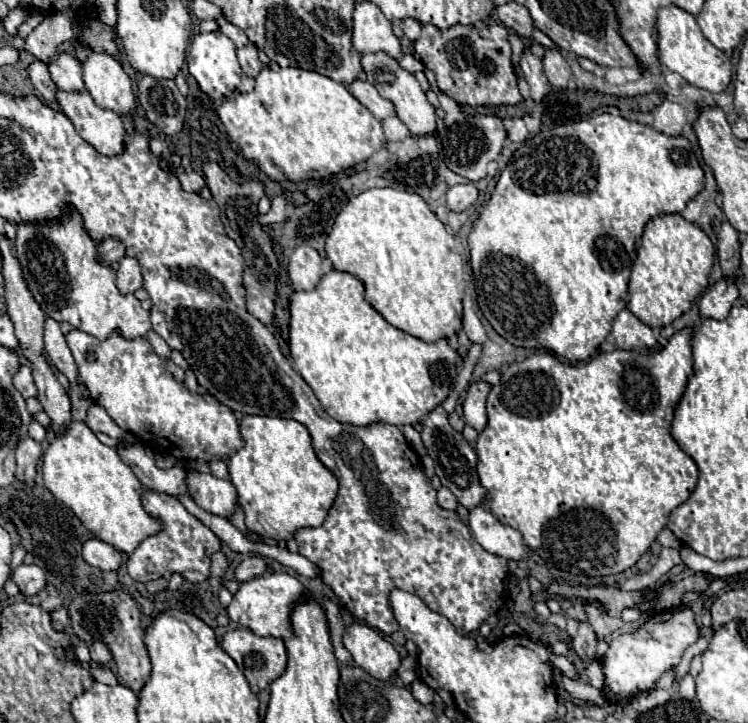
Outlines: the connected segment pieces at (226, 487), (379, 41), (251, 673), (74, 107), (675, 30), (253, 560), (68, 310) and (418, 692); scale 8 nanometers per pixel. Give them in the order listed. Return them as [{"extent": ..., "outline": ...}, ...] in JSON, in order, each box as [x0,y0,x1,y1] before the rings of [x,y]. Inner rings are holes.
[{"extent":[188,471,236,519],"outline":[[[192,471],[188,473],[188,491],[196,505],[202,507],[206,513],[230,519],[236,511],[236,489],[226,479],[216,479],[210,473]]]},{"extent":[352,3,400,57],"outline":[[[356,3],[352,11],[352,21],[352,45],[358,53],[384,51],[392,57],[400,55],[400,41],[392,33],[392,23],[382,15],[382,11],[374,3]]]},{"extent":[222,629,288,691],"outline":[[[234,629],[222,637],[222,649],[238,663],[240,671],[246,675],[246,679],[254,691],[268,689],[268,685],[286,671],[288,653],[286,653],[286,645],[282,639],[258,637],[250,629]]]},{"extent":[58,91,126,155],"outline":[[[58,91],[60,109],[74,123],[78,135],[94,145],[102,155],[118,155],[124,151],[126,129],[122,117],[110,109],[98,107],[88,93]]]},{"extent":[658,5,732,93],"outline":[[[668,5],[658,11],[658,57],[670,71],[682,75],[690,85],[710,93],[722,93],[732,81],[730,59],[716,47],[710,47],[710,43],[702,39],[702,31],[698,31],[694,15],[676,5]]]},{"extent":[236,555,266,581],"outline":[[[250,555],[250,557],[246,557],[246,559],[238,565],[238,569],[236,569],[236,579],[238,579],[238,581],[250,581],[252,577],[262,575],[264,571],[266,571],[266,561],[264,561],[262,557],[258,557],[258,555]]]},{"extent":[16,209,152,341],"outline":[[[76,209],[58,221],[18,223],[16,227],[16,255],[44,315],[60,323],[66,321],[74,329],[86,331],[100,341],[114,329],[120,329],[126,339],[144,337],[152,329],[150,313],[142,309],[134,295],[122,295],[116,287],[114,269],[100,263],[98,243],[86,233]]]},{"extent":[411,679,435,705],"outline":[[[416,679],[411,685],[412,695],[423,705],[430,704],[434,700],[435,692],[422,680]]]}]

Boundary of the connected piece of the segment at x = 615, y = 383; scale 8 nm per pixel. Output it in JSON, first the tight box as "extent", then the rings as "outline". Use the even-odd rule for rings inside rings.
{"extent":[476,329,698,577],"outline":[[[680,329],[676,331],[664,349],[658,353],[642,353],[636,349],[630,351],[610,351],[610,353],[598,353],[584,365],[566,365],[558,361],[552,353],[534,353],[526,357],[522,363],[508,365],[502,371],[502,379],[498,385],[494,385],[488,393],[486,409],[488,409],[488,425],[478,435],[476,455],[478,455],[478,477],[482,487],[486,489],[486,505],[494,513],[494,517],[500,523],[506,523],[514,529],[518,529],[524,537],[524,543],[536,551],[548,565],[572,573],[572,575],[588,575],[588,577],[600,577],[600,575],[616,575],[628,567],[632,567],[644,551],[654,543],[656,535],[664,529],[668,515],[672,509],[676,509],[680,503],[684,503],[690,493],[696,487],[698,481],[698,467],[690,455],[686,455],[678,443],[670,435],[670,425],[674,419],[674,409],[678,401],[682,399],[682,393],[686,389],[688,375],[692,371],[692,329]]]}

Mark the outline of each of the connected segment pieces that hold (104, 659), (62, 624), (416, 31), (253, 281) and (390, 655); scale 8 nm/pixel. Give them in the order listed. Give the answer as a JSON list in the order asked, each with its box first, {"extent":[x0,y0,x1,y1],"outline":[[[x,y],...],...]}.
[{"extent":[90,641,112,665],"outline":[[[96,641],[92,647],[90,647],[90,657],[94,663],[98,665],[108,665],[112,661],[112,655],[110,655],[110,649],[102,643],[102,641]]]},{"extent":[50,609,68,631],"outline":[[[66,609],[52,611],[50,615],[52,615],[52,627],[56,631],[66,631],[66,627],[68,627],[68,613],[66,613]]]},{"extent":[402,19,422,41],"outline":[[[406,19],[404,25],[402,25],[402,31],[404,31],[404,35],[406,35],[410,41],[416,41],[416,39],[420,37],[422,25],[420,25],[416,19]]]},{"extent":[202,161,278,325],"outline":[[[206,161],[202,163],[202,171],[206,177],[206,185],[212,191],[214,201],[218,203],[220,211],[228,217],[228,225],[232,227],[232,239],[240,245],[242,255],[244,255],[244,285],[248,291],[246,297],[246,305],[248,311],[260,319],[264,325],[274,325],[274,305],[276,305],[276,277],[278,277],[278,259],[272,251],[272,241],[270,237],[262,231],[260,223],[258,223],[258,201],[264,197],[264,187],[258,181],[244,181],[244,183],[236,183],[232,181],[226,171],[214,163],[214,161]]]},{"extent":[344,623,400,681],"outline":[[[354,623],[344,633],[344,645],[358,667],[376,679],[388,681],[400,667],[400,655],[376,629]]]}]

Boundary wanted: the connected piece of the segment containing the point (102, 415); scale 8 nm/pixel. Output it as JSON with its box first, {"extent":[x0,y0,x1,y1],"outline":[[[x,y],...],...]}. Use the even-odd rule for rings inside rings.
{"extent":[86,405,128,447],"outline":[[[92,405],[88,409],[88,415],[86,415],[86,425],[92,429],[92,431],[102,431],[106,435],[110,435],[112,439],[120,441],[118,447],[128,447],[128,443],[124,443],[122,439],[126,437],[126,433],[108,417],[108,413],[100,407],[100,405]]]}

